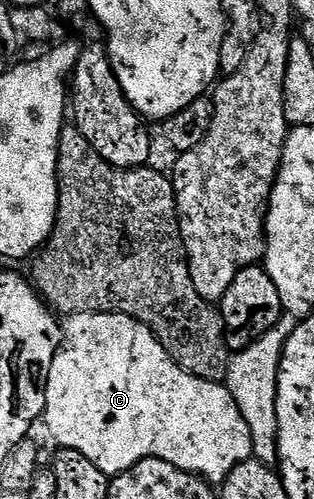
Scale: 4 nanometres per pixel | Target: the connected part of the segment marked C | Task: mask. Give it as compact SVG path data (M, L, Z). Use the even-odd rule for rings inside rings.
M72 312L62 321L59 353L53 358L53 366L47 378L47 410L45 421L51 436L59 448L77 450L97 466L108 478L114 478L128 470L137 462L156 456L186 472L194 472L208 482L222 482L237 465L252 459L251 435L249 426L245 426L245 418L241 418L241 410L237 410L237 402L233 402L233 394L222 383L197 378L191 372L186 372L165 350L165 346L140 320L134 320L120 312Z

